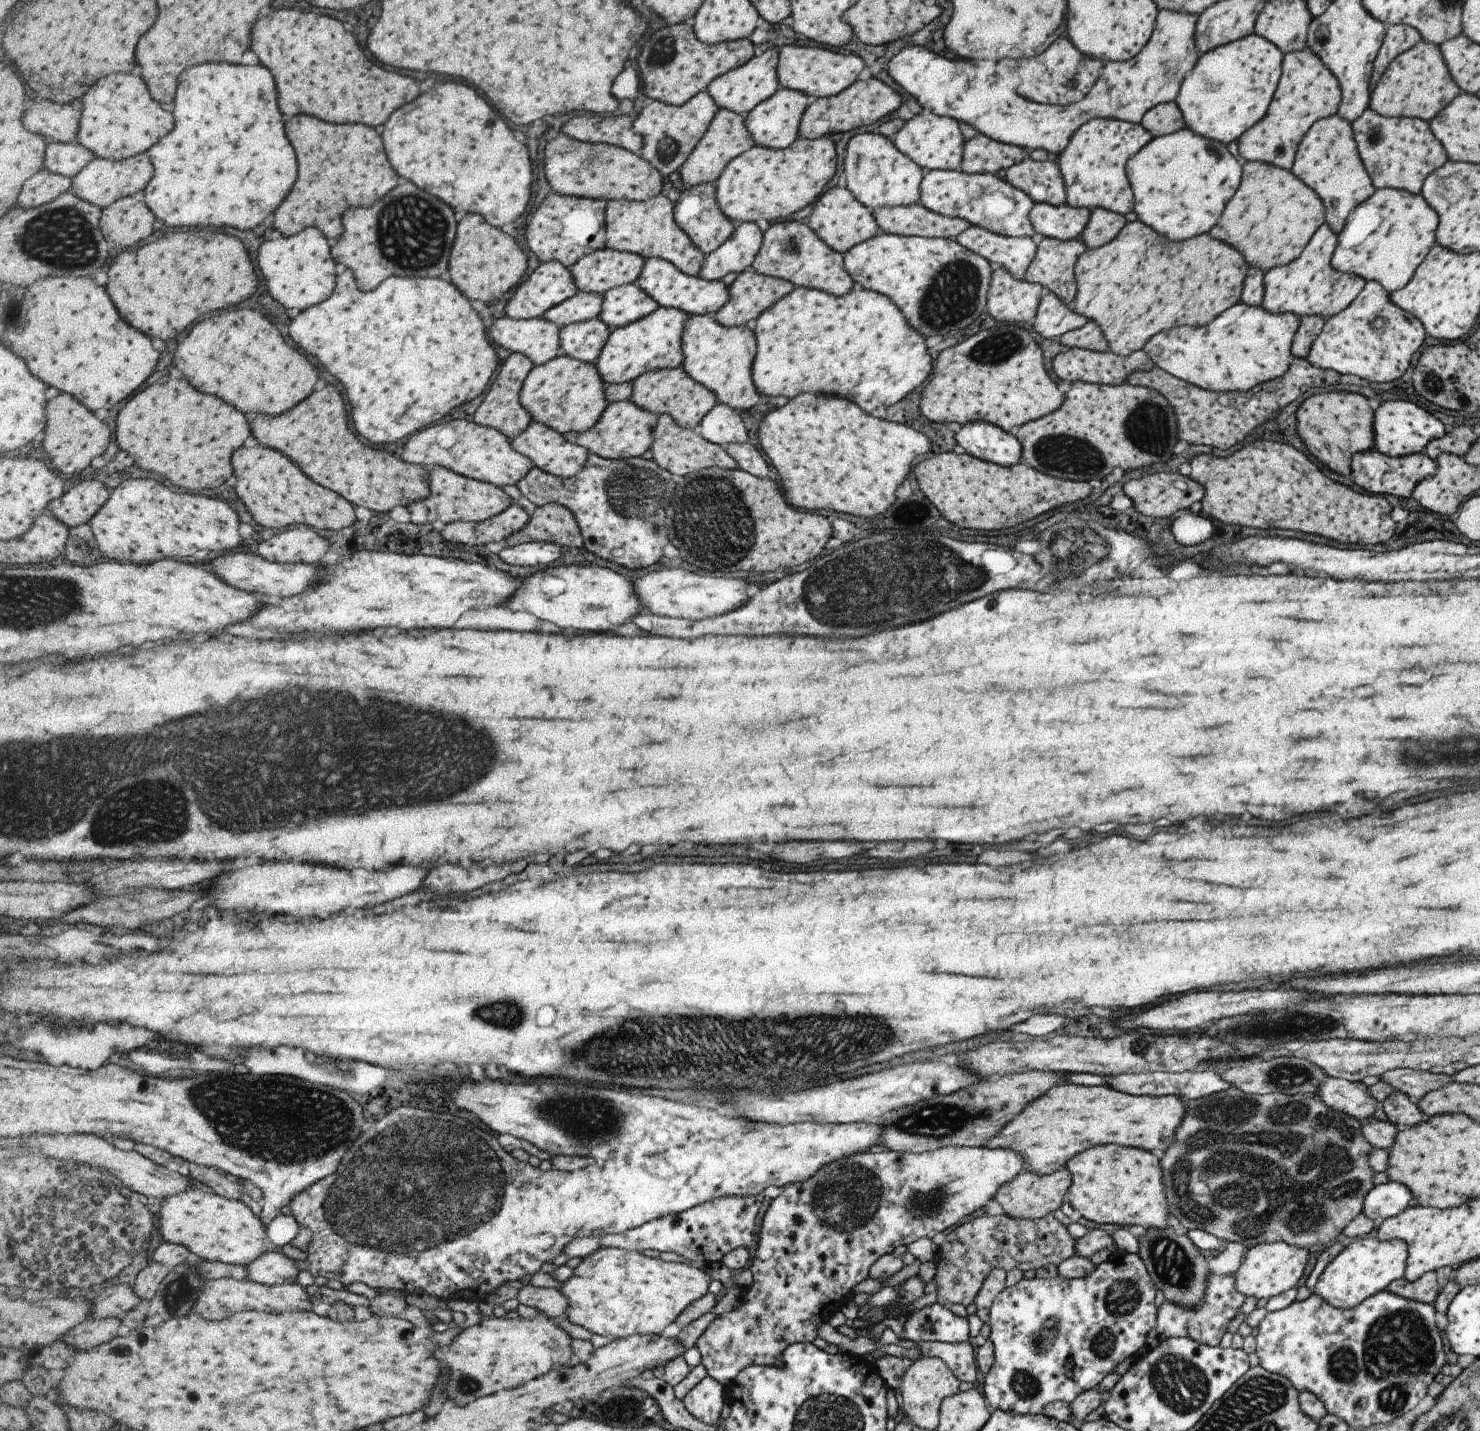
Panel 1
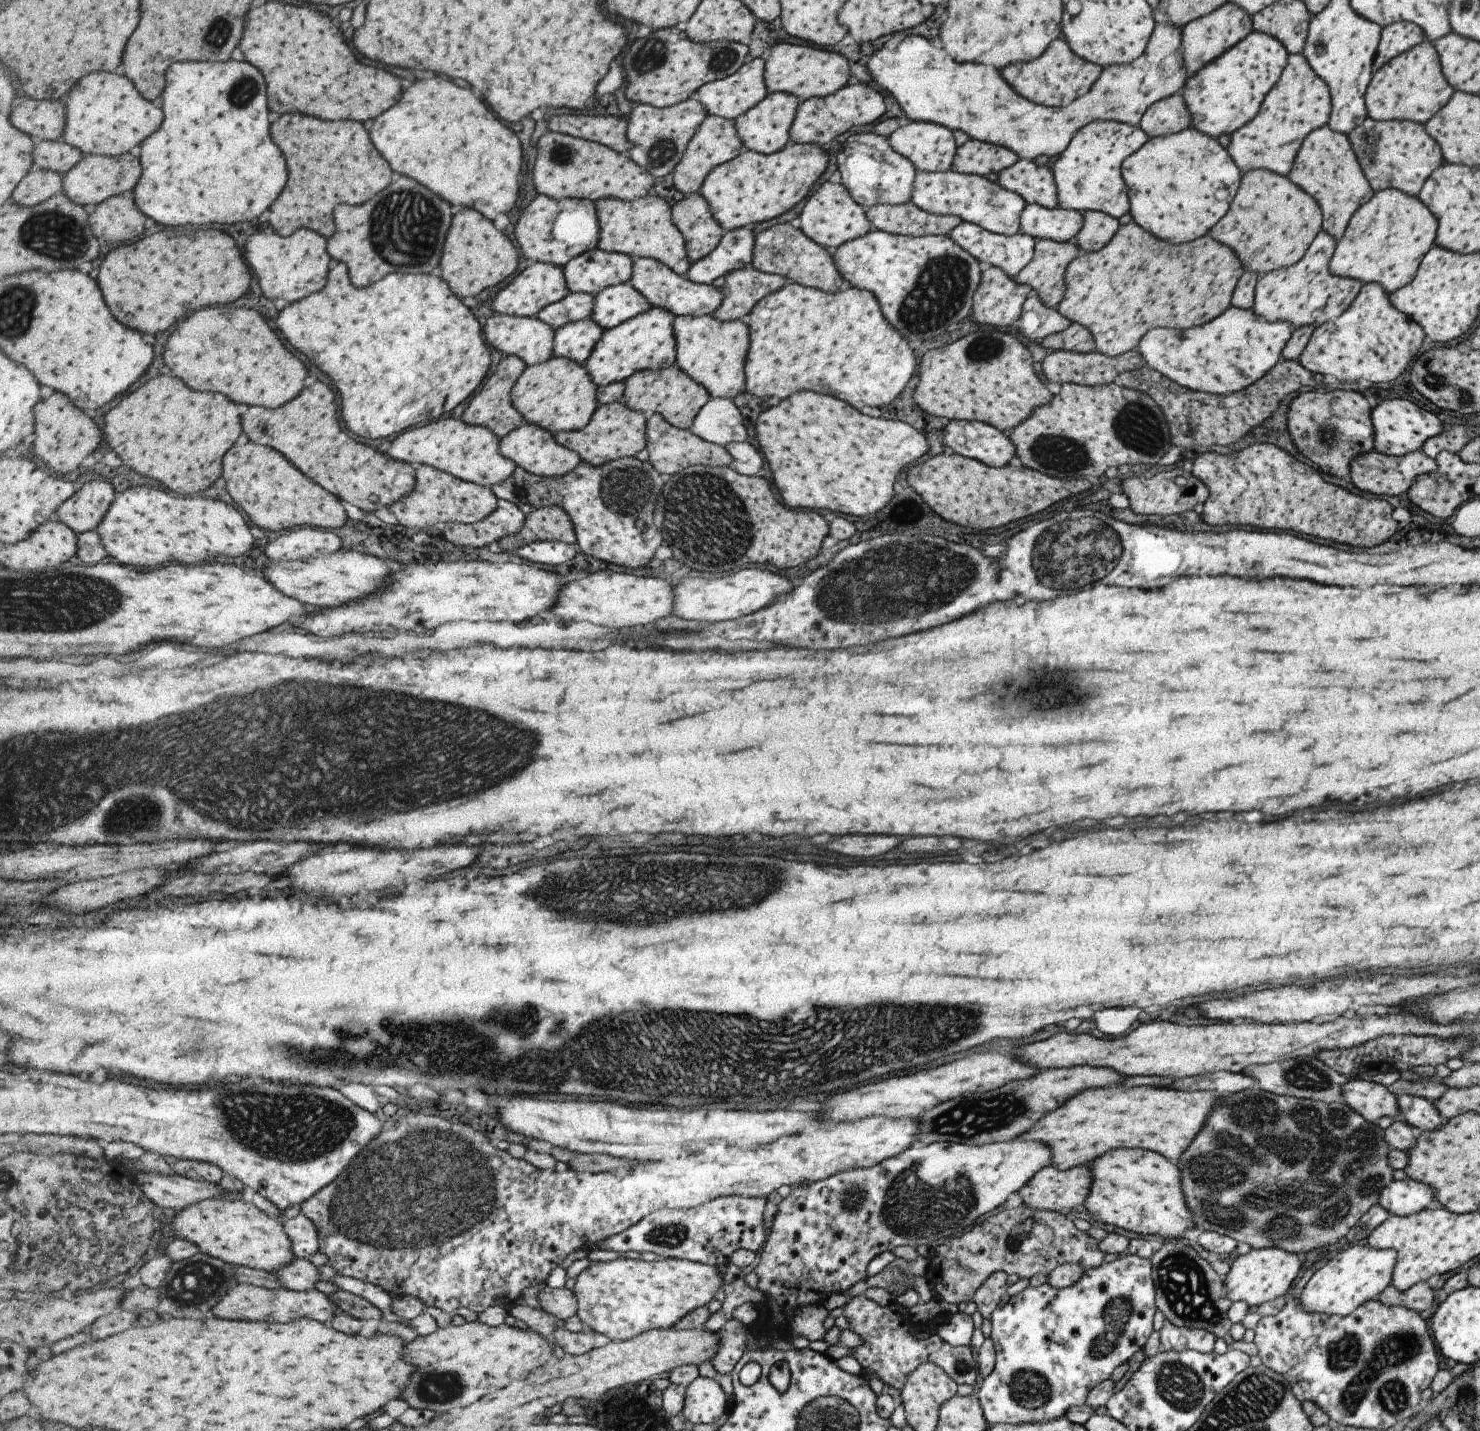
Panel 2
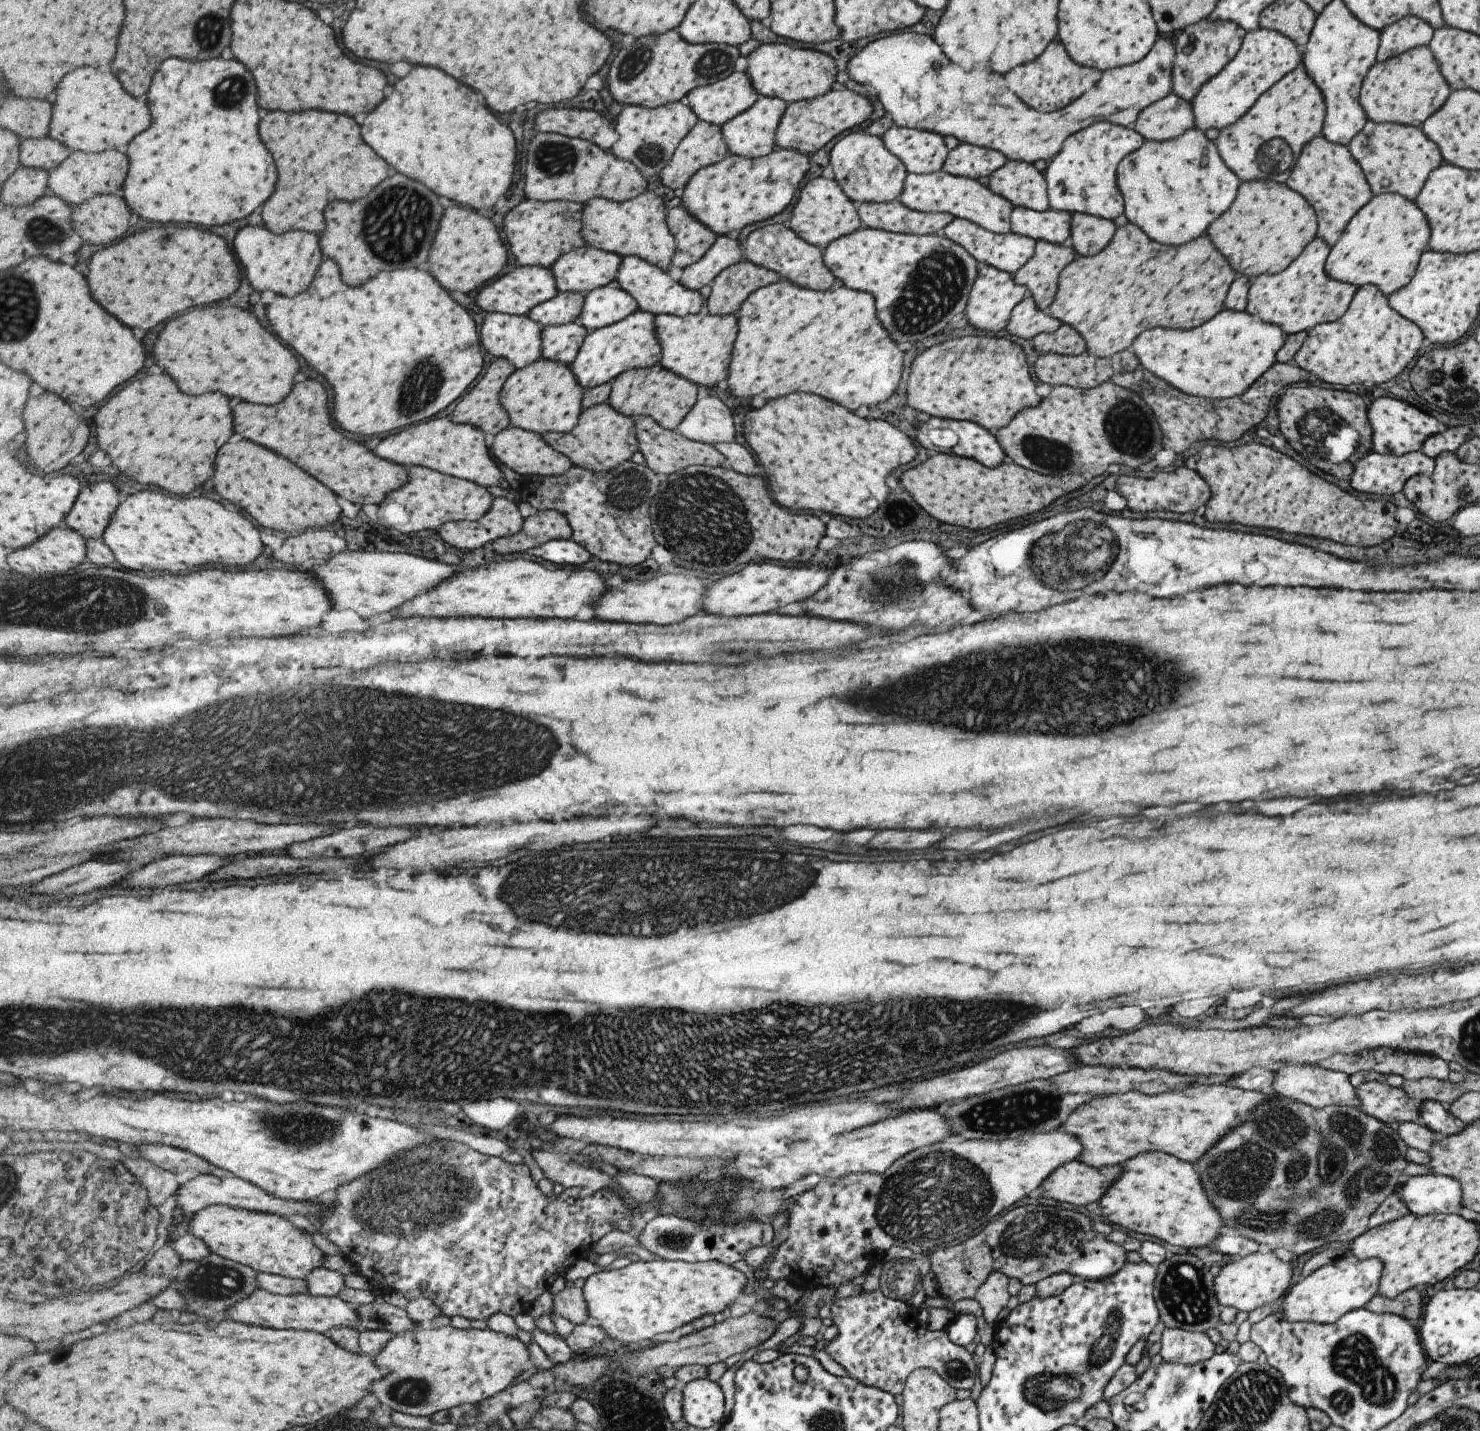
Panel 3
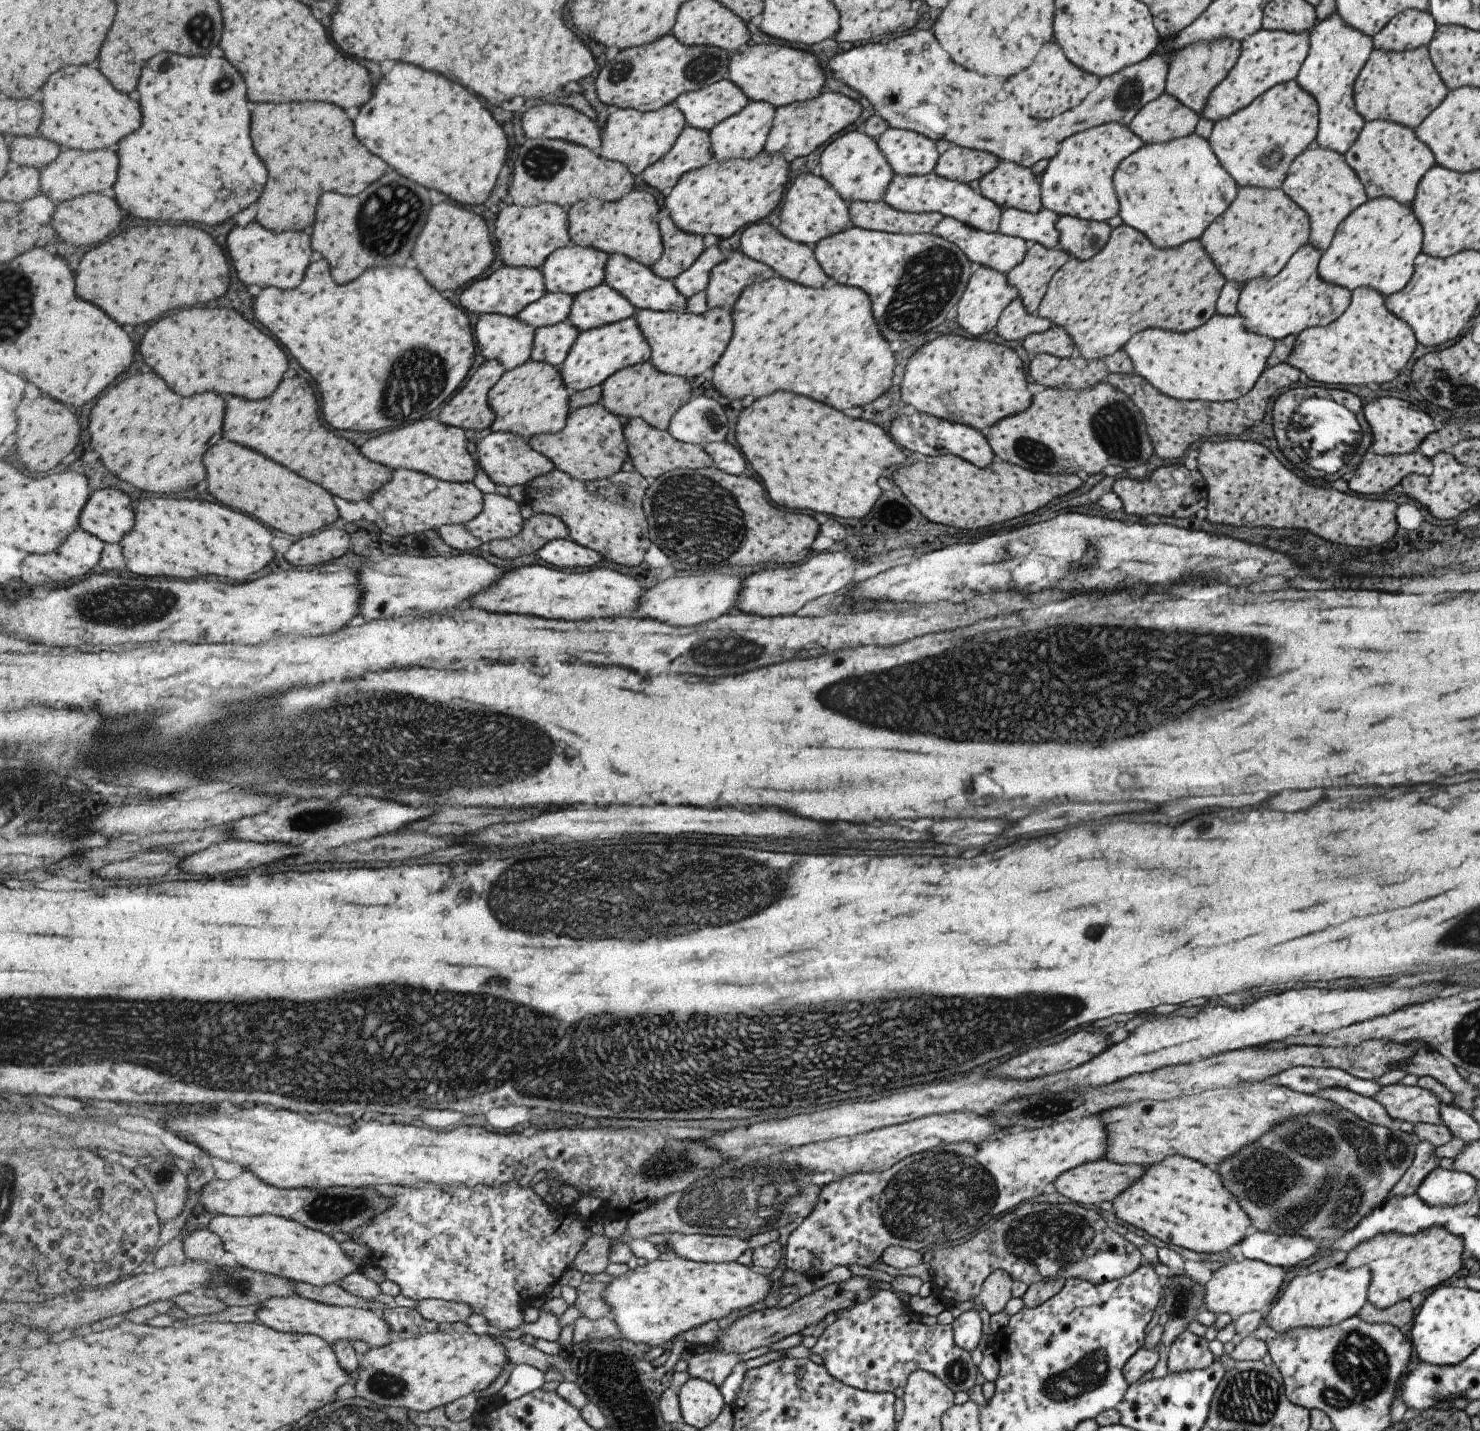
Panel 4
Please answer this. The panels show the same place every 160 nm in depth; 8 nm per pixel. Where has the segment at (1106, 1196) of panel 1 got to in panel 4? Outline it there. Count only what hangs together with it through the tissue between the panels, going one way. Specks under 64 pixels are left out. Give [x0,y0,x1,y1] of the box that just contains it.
[1111,1155,1249,1252]

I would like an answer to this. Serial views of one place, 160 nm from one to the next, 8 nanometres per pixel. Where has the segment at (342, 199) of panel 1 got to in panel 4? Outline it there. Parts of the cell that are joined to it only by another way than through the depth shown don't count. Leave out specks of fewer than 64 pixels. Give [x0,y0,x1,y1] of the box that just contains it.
[251,102,387,232]

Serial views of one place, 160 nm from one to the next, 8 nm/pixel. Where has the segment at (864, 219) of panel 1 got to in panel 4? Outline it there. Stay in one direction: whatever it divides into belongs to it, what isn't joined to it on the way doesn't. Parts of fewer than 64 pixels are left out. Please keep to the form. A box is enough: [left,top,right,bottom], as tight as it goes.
[778,173,851,246]

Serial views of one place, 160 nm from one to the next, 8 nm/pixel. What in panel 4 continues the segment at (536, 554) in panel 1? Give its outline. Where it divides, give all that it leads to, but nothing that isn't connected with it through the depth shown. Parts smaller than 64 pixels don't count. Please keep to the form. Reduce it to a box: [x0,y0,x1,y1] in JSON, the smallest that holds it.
[537,538,604,570]

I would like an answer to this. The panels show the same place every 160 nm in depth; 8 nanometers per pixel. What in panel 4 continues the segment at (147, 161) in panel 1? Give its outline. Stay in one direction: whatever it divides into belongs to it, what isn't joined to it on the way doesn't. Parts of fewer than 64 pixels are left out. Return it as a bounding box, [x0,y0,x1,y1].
[41,149,119,202]

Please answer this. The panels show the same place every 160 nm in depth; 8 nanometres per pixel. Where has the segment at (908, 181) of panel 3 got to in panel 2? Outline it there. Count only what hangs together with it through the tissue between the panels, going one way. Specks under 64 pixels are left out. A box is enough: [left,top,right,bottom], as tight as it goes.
[909,171,1026,236]

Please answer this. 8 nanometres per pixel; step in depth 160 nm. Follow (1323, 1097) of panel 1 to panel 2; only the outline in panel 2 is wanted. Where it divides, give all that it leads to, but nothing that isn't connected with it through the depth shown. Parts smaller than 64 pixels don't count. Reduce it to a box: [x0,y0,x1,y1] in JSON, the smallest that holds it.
[1341,1079,1400,1124]

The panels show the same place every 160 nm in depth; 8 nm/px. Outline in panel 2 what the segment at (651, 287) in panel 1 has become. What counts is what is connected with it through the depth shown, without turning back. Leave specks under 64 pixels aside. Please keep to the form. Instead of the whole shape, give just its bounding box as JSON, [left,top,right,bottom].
[631,257,723,317]

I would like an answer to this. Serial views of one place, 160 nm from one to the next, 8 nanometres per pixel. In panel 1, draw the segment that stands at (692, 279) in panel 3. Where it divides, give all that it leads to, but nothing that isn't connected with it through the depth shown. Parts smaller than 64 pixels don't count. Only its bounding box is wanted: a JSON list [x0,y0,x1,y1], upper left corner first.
[699,222,762,281]

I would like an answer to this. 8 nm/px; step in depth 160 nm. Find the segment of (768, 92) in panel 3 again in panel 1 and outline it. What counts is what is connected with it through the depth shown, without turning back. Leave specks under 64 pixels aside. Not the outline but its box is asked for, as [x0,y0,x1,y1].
[777,44,864,98]

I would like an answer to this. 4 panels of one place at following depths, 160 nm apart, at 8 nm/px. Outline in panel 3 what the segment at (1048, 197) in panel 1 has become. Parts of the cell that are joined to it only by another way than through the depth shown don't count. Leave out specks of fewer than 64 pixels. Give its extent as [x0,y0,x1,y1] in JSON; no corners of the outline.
[987,160,1048,211]

